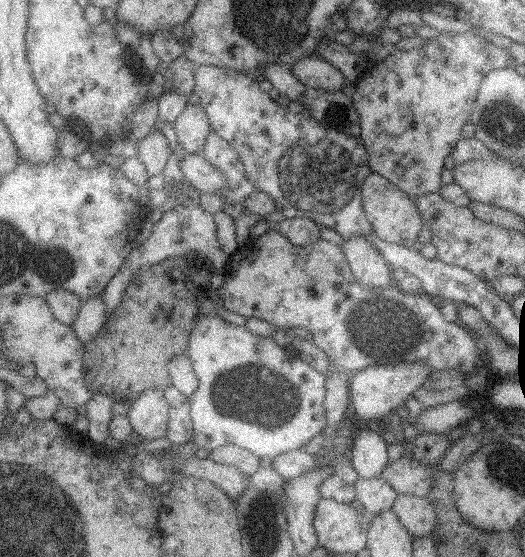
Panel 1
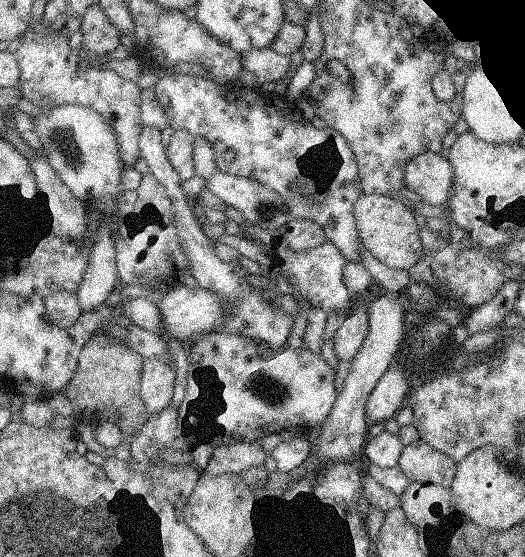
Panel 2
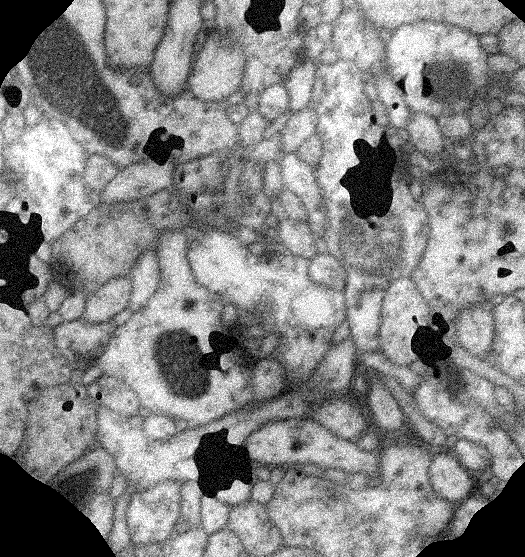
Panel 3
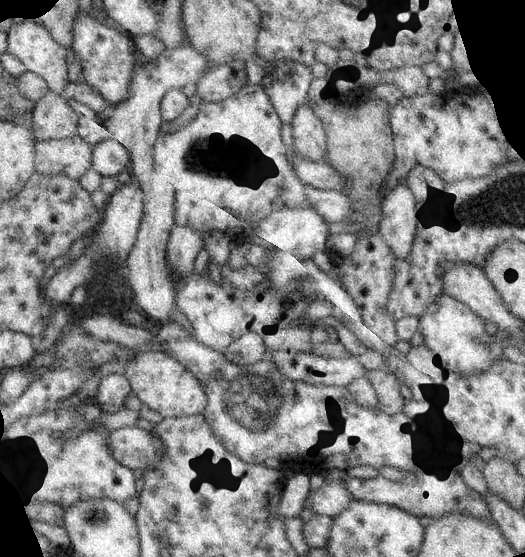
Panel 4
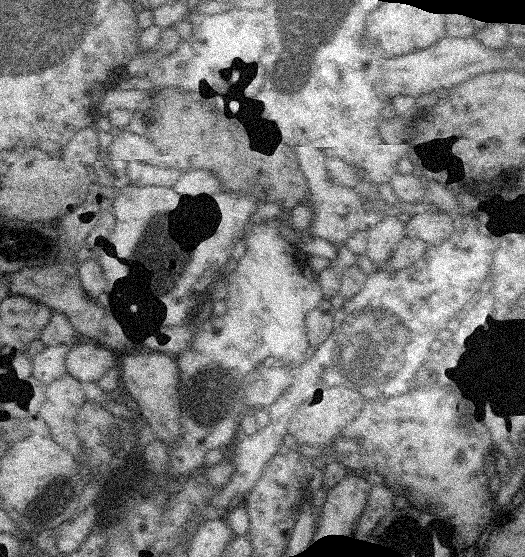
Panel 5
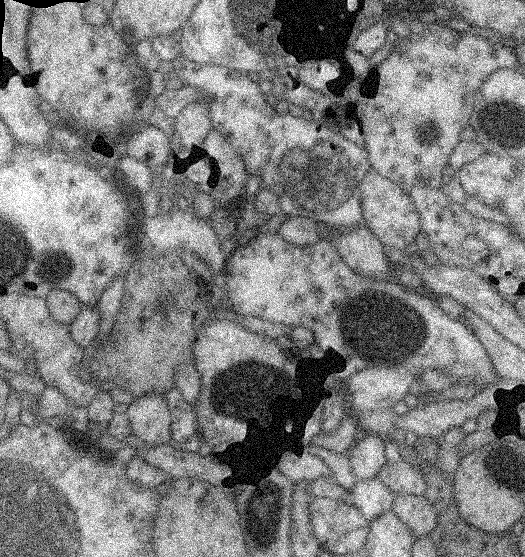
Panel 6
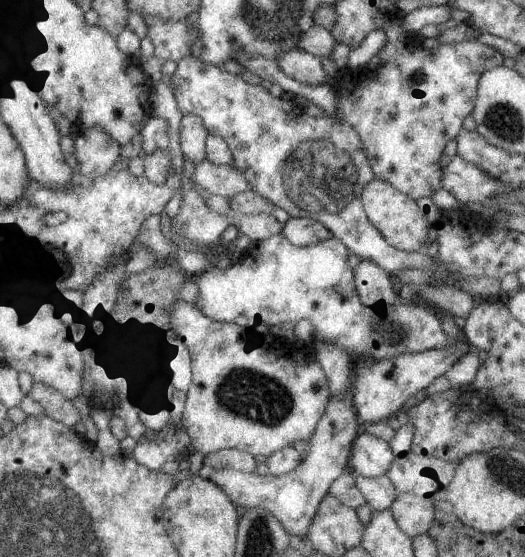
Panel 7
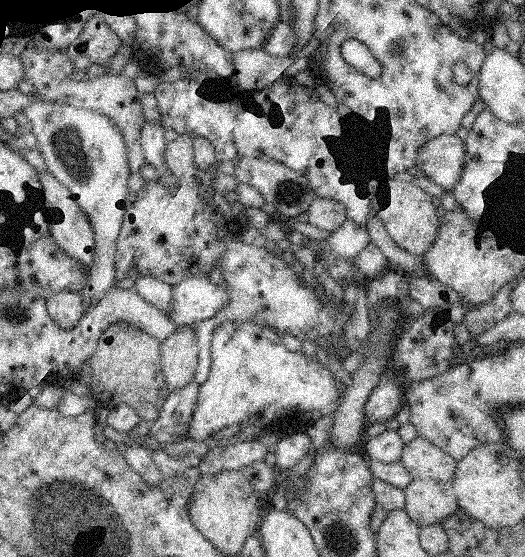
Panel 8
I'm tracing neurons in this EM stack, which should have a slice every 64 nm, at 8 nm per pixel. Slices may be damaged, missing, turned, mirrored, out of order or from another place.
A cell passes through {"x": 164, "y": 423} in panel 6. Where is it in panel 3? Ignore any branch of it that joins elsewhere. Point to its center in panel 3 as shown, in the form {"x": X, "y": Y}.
{"x": 104, "y": 305}

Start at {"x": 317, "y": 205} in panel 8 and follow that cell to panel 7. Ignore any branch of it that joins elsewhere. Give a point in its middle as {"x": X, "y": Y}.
{"x": 301, "y": 231}

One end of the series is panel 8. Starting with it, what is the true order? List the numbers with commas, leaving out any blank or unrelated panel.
8, 2, 4, 3, 7, 5, 1, 6

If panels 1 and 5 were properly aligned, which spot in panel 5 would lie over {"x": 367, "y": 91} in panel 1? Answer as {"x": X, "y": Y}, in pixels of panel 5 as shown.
{"x": 449, "y": 406}

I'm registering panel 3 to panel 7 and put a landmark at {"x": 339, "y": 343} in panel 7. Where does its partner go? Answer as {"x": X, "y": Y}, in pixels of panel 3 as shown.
{"x": 279, "y": 377}

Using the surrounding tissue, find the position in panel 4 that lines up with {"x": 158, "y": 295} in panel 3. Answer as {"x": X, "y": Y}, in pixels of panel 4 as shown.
{"x": 288, "y": 171}

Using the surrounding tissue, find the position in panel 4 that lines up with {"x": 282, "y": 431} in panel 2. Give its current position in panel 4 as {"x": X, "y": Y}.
{"x": 187, "y": 123}

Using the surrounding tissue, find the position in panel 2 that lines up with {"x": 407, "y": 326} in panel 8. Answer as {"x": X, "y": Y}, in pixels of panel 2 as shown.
{"x": 407, "y": 329}

